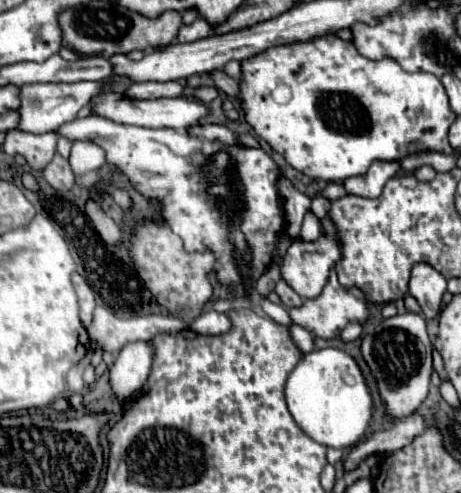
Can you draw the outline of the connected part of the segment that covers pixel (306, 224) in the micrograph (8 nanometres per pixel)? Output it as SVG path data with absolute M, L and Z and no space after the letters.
M309 211L305 216L301 227L300 238L314 242L320 236L320 223L316 216Z

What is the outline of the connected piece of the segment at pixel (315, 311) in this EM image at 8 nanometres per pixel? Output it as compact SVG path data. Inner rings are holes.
M332 269L322 295L316 297L316 299L306 299L302 307L294 307L288 313L290 313L290 317L292 317L292 321L296 325L308 329L312 335L322 337L322 339L334 339L334 337L340 335L340 331L350 321L356 321L356 323L362 325L368 319L368 315L370 315L370 299L358 287L344 287L344 285L340 285L337 273L335 269Z

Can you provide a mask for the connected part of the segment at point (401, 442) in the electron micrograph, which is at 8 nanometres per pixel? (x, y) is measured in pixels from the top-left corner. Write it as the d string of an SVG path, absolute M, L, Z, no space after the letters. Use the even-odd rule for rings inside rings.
M414 413L398 423L394 423L390 429L386 431L380 431L380 433L374 433L370 439L366 439L364 443L360 443L356 449L350 451L348 459L344 461L344 469L350 471L354 469L360 461L364 461L368 455L372 453L392 453L392 451L398 451L400 447L406 447L408 443L412 443L412 439L416 435L422 435L426 429L426 423L424 423L424 417Z

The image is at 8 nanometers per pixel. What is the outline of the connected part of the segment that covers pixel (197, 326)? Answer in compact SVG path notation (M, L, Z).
M208 309L206 313L202 313L200 317L196 317L190 323L190 329L196 331L196 333L202 333L202 335L222 335L230 327L232 327L232 323L230 323L228 315L218 313L214 309Z

